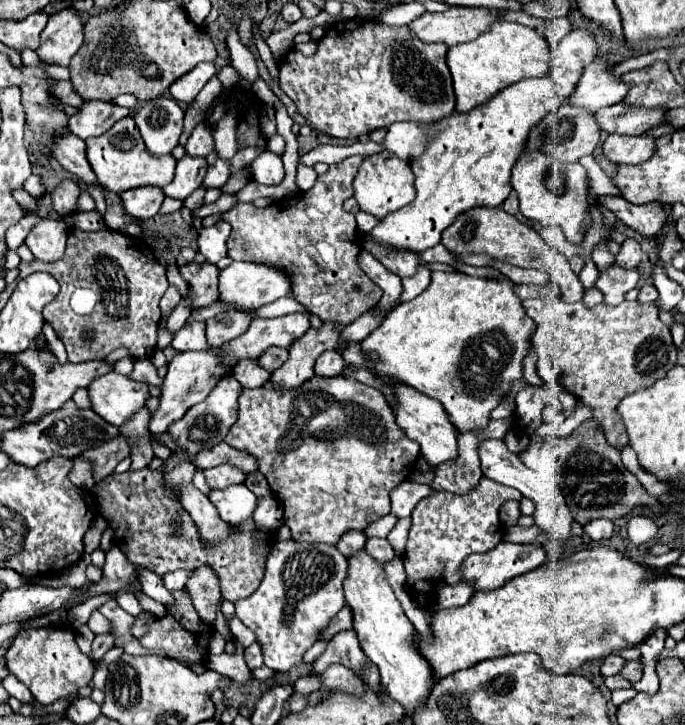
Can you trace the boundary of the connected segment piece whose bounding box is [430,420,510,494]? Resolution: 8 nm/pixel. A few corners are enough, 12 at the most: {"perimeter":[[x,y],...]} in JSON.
{"perimeter":[[508,420],[458,434],[458,456],[434,468],[432,490],[464,494],[482,478],[478,446]]}

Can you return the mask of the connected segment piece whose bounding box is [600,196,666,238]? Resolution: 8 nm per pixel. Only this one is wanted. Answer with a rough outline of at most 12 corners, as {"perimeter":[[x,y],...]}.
{"perimeter":[[600,200],[640,236],[658,238],[666,214],[658,202]]}

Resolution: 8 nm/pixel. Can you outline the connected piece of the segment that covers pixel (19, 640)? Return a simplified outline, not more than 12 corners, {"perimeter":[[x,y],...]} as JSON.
{"perimeter":[[72,628],[22,630],[8,670],[38,704],[76,700],[94,674]]}

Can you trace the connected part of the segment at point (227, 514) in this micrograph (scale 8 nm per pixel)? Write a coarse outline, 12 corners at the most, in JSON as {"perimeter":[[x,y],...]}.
{"perimeter":[[244,484],[210,490],[220,518],[238,524],[252,518],[256,496]]}

